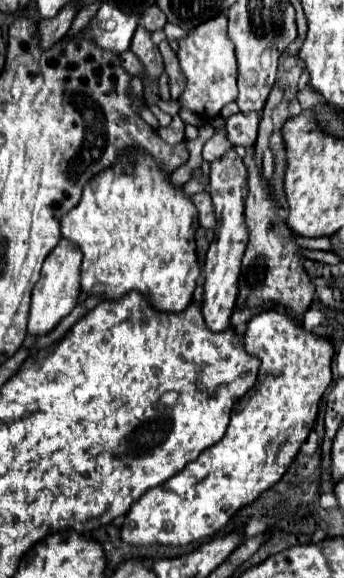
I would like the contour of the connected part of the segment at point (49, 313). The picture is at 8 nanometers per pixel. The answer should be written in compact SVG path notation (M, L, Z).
M64 238L58 242L58 246L48 254L42 266L42 276L36 282L32 290L32 304L30 304L30 316L28 316L28 334L42 336L56 328L56 324L68 316L78 300L80 294L80 250L72 246L72 242L64 242Z

